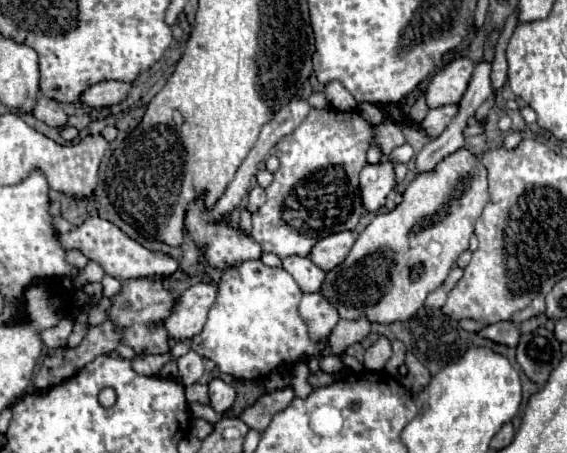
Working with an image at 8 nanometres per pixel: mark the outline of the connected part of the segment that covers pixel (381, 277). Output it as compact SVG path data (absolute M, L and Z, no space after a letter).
M461 148L461 150L445 156L433 170L423 172L423 174L417 174L417 178L403 192L403 202L395 210L385 212L385 214L377 214L371 220L371 224L357 236L357 240L355 240L351 252L347 254L347 258L337 268L333 268L333 270L327 272L325 282L321 284L319 294L325 296L329 300L329 304L339 312L339 318L345 318L345 320L357 320L359 316L365 316L369 322L379 322L379 324L391 324L391 322L397 322L397 320L409 320L423 306L423 300L427 298L427 294L433 292L437 286L441 286L441 282L445 282L445 278L449 276L451 266L457 260L457 256L469 248L469 236L473 234L473 226L475 226L477 218L481 216L487 200L489 200L489 192L487 192L487 170L481 164L481 160L475 154L471 154L467 148Z

